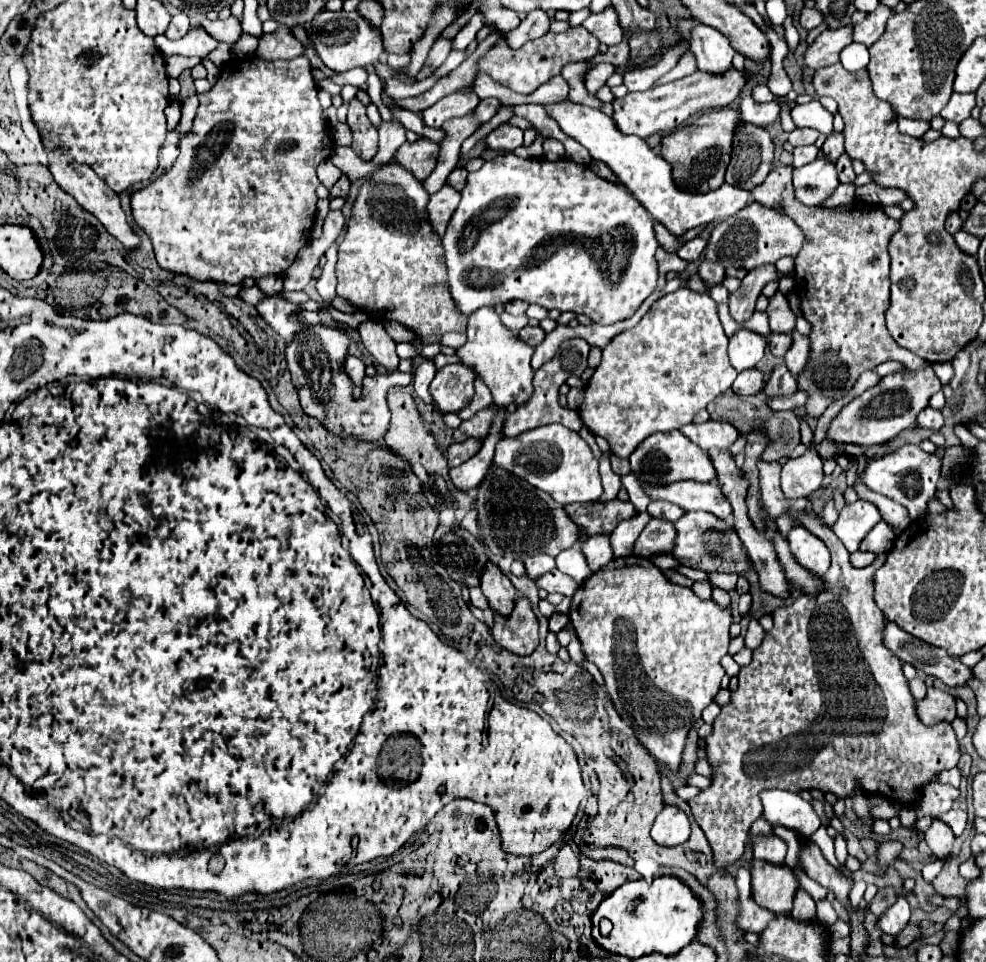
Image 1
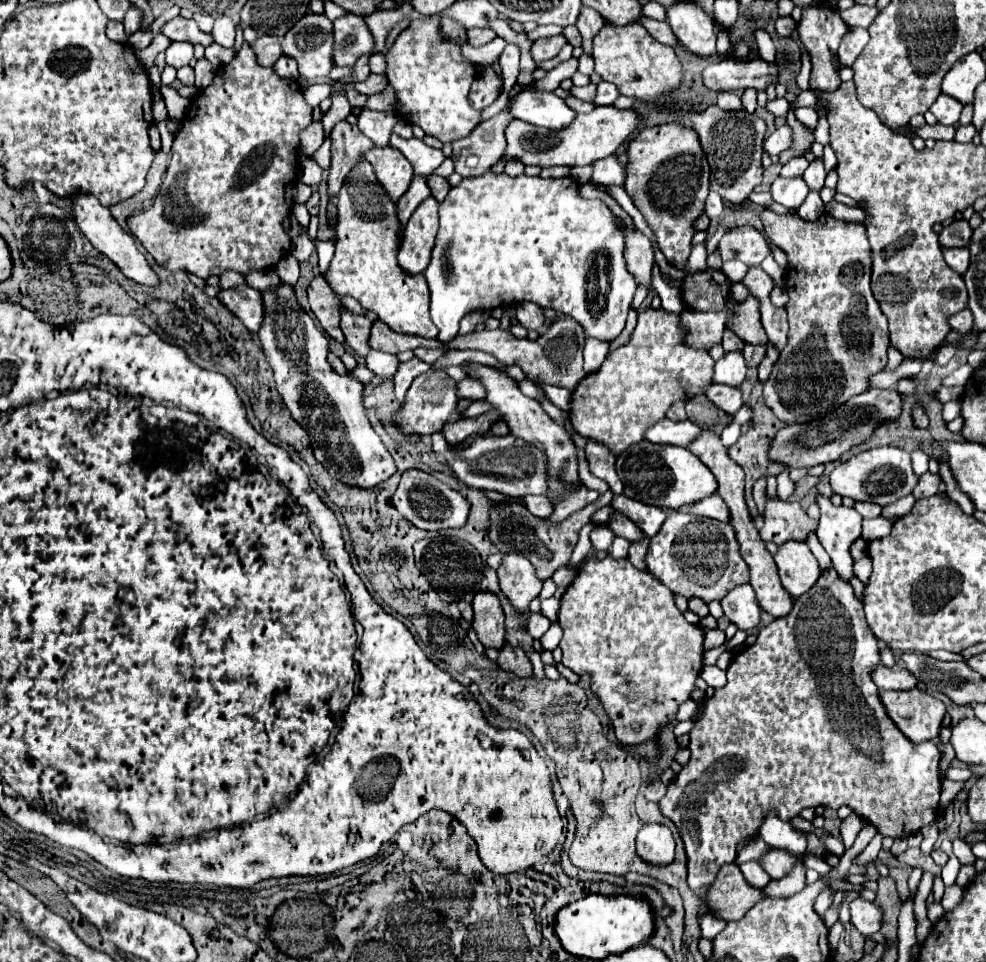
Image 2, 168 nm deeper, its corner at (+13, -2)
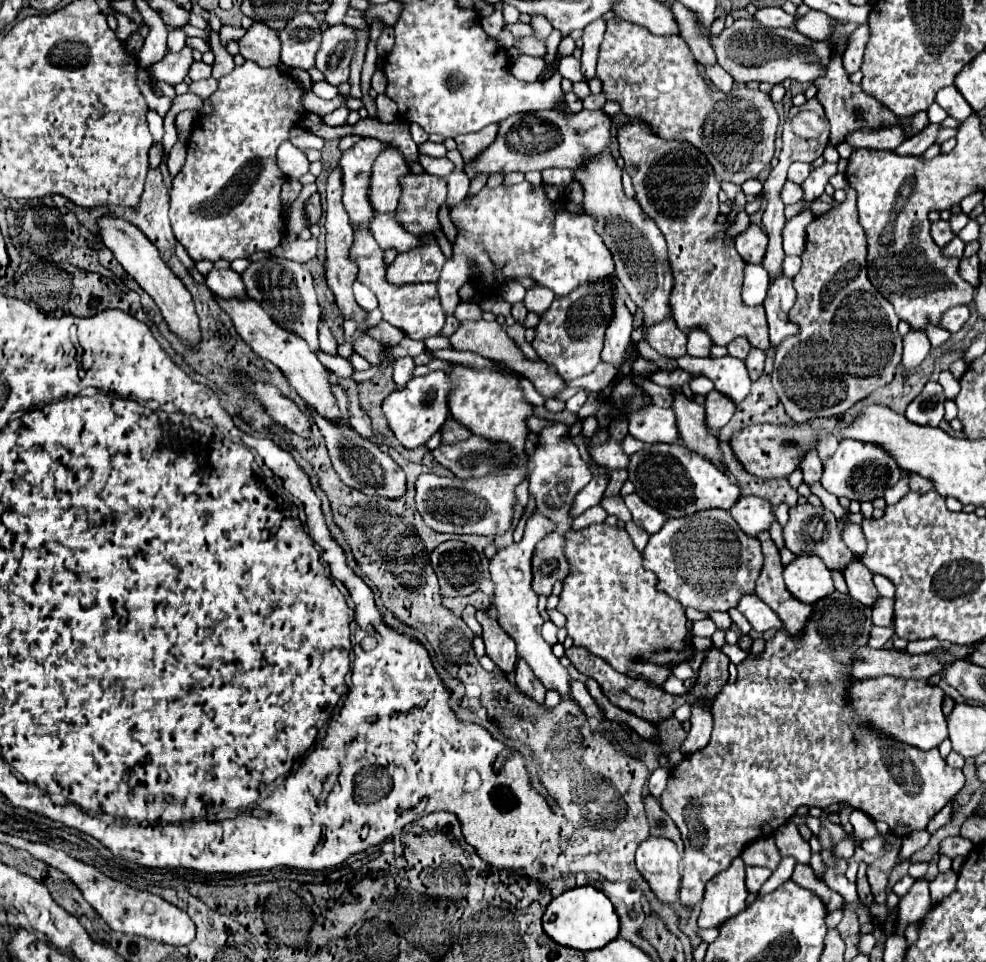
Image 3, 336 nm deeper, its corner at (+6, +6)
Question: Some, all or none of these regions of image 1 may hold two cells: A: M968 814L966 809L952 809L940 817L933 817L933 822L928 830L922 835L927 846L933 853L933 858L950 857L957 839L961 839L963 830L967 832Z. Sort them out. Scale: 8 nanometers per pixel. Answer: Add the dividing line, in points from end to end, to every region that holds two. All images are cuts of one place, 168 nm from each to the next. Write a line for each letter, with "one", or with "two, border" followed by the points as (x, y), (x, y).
A: two, border (940, 817), (949, 828), (958, 838)

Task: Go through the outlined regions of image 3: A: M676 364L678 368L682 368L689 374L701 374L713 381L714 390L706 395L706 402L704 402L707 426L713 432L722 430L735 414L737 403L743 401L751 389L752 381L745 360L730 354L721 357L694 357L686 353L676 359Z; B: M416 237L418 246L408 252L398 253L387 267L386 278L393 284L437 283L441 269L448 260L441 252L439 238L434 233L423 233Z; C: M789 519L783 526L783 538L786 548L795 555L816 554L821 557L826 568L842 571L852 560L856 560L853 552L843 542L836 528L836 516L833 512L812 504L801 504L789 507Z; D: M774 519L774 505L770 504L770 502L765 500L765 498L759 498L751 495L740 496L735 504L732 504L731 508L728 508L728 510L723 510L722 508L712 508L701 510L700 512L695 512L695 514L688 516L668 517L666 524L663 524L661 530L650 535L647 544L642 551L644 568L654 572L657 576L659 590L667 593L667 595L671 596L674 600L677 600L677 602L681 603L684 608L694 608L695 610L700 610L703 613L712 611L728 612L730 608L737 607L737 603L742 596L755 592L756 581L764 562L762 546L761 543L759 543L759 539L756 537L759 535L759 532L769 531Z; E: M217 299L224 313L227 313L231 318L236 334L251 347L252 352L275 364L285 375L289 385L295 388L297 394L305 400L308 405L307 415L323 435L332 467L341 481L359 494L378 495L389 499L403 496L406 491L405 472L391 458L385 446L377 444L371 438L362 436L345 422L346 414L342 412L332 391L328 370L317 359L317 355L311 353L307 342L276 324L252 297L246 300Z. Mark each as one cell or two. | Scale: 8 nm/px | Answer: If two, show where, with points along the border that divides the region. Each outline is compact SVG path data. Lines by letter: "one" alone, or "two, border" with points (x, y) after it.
A: two, border (714, 390), (717, 389), (736, 403)
B: one
C: one
D: two, border (728, 510), (729, 515), (735, 522), (749, 535), (755, 537)
E: two, border (308, 407), (314, 407), (329, 419), (344, 420)

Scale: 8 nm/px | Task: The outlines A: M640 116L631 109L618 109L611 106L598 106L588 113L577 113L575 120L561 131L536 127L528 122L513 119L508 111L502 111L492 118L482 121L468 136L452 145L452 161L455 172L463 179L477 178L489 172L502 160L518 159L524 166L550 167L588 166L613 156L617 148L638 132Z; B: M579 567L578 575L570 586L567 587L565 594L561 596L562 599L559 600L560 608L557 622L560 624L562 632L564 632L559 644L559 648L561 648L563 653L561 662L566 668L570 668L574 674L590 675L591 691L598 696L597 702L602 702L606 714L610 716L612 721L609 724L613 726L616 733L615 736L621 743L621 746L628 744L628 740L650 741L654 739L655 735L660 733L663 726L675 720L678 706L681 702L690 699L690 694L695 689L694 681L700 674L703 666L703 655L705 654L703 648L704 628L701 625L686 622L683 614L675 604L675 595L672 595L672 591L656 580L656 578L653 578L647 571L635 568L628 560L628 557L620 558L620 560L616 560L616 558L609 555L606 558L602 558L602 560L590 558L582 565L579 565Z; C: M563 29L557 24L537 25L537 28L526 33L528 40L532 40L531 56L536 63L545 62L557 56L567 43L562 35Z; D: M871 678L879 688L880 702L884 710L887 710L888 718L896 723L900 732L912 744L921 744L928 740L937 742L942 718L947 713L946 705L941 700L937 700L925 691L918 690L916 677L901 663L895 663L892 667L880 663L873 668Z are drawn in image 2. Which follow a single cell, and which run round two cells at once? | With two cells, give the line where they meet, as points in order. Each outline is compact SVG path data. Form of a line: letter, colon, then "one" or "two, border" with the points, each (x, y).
A: two, border (512, 118), (504, 130), (506, 144), (501, 157)
B: one
C: two, border (561, 34), (539, 37), (533, 42)
D: two, border (915, 687), (902, 690), (879, 690)

